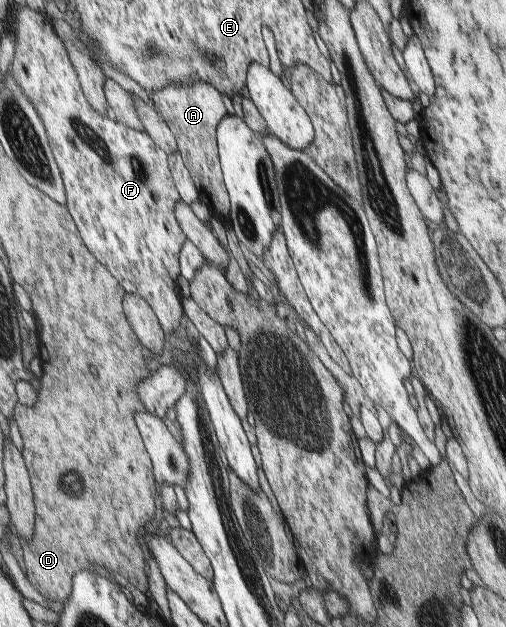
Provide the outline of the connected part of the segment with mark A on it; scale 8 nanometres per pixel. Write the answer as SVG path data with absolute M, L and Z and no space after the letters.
M196 81L196 83L170 84L156 91L151 91L150 97L155 110L162 116L166 125L175 137L177 151L188 169L192 181L200 185L208 193L214 213L222 215L226 223L228 213L228 199L222 185L223 173L219 165L219 155L215 144L216 126L224 118L224 105L220 92L210 83Z

